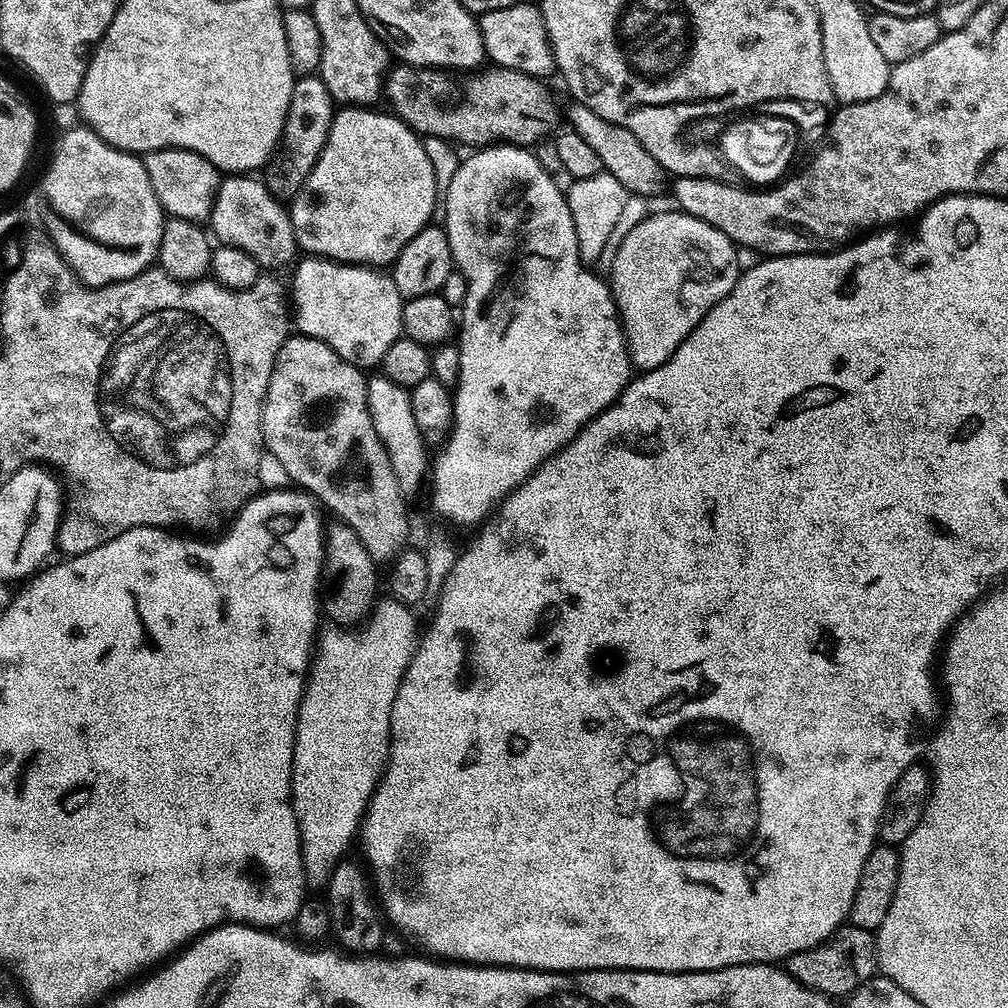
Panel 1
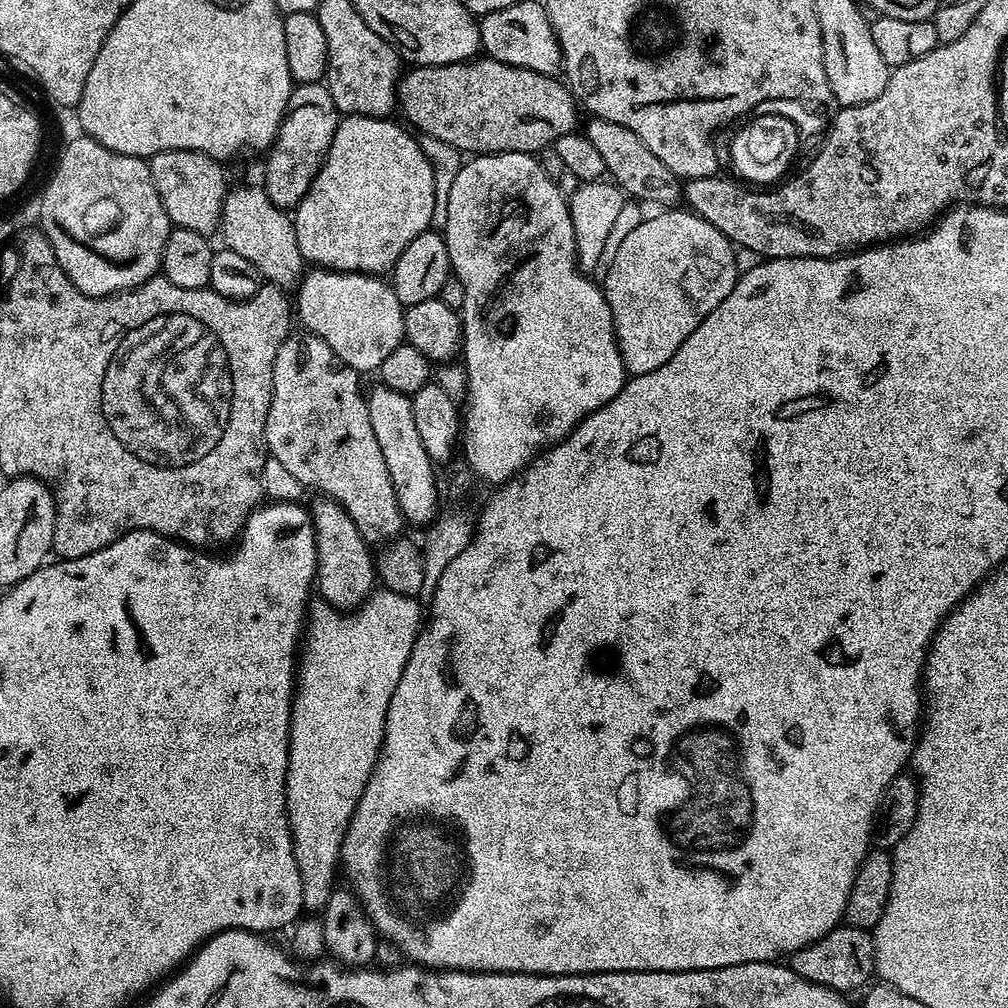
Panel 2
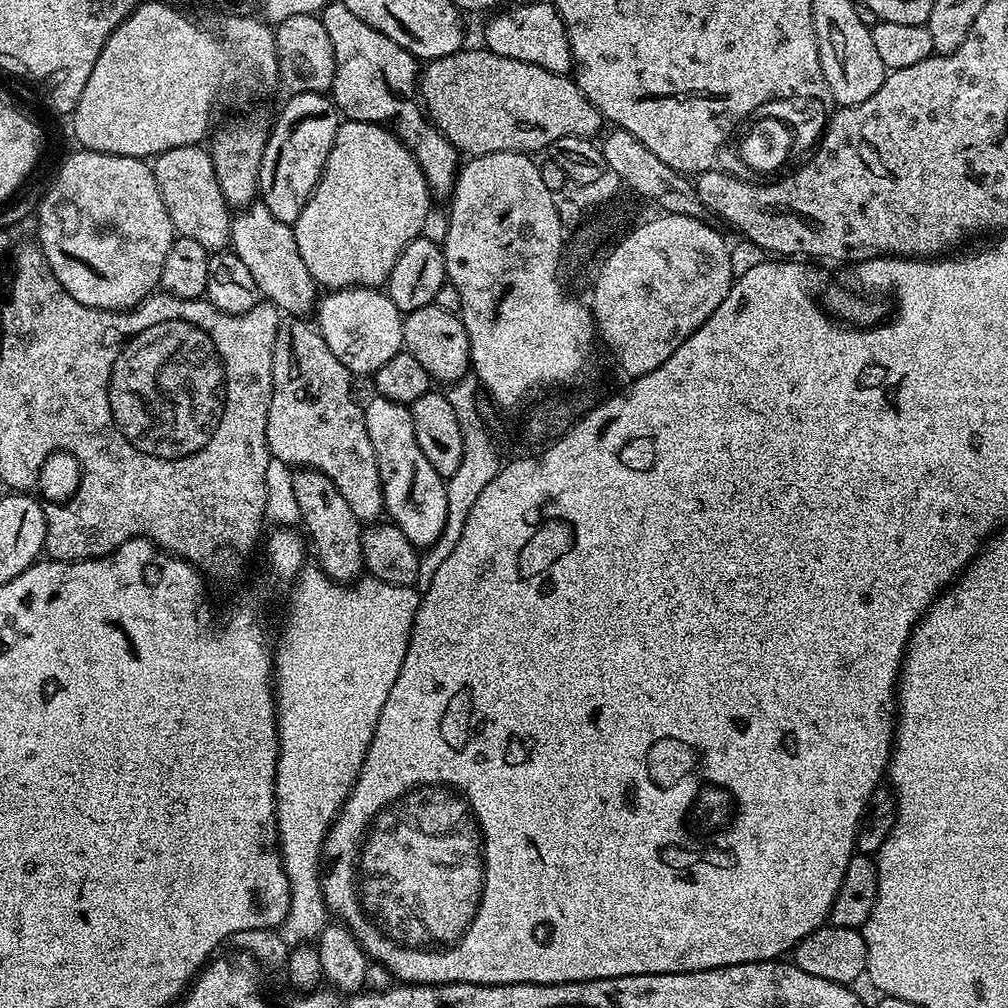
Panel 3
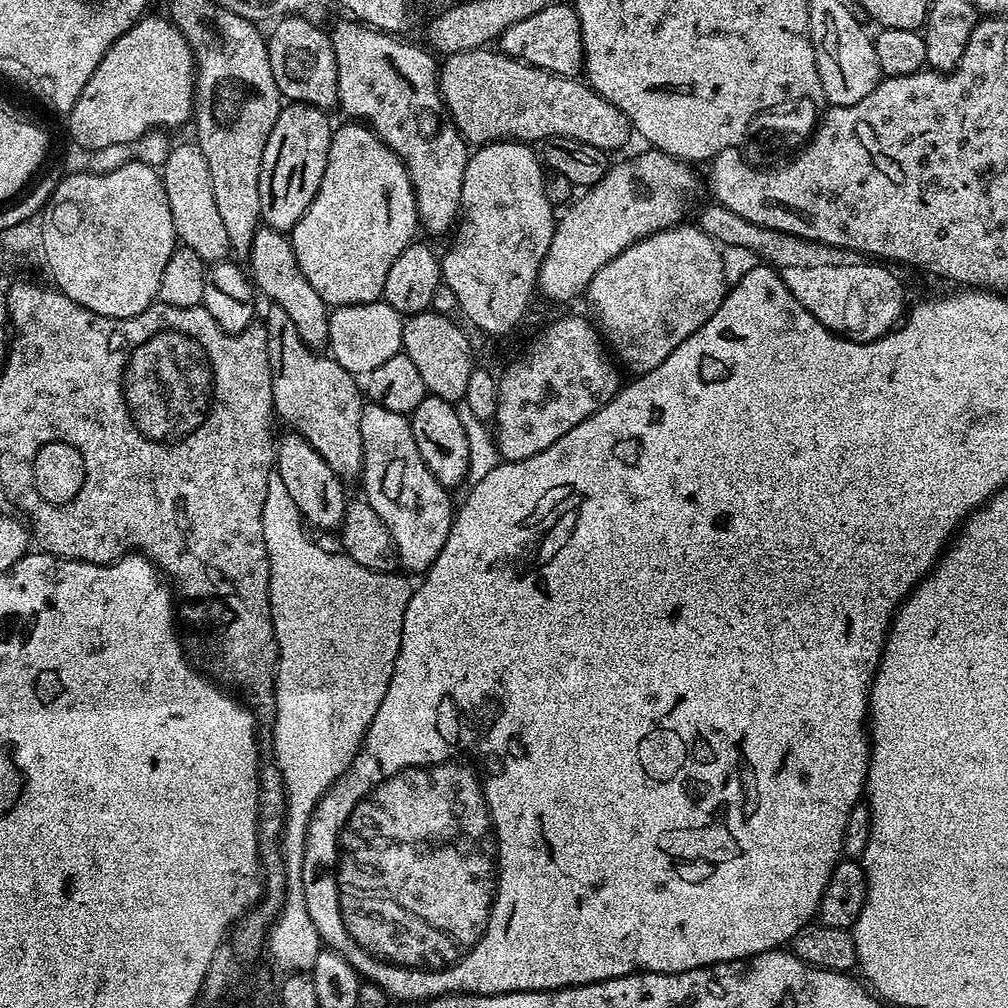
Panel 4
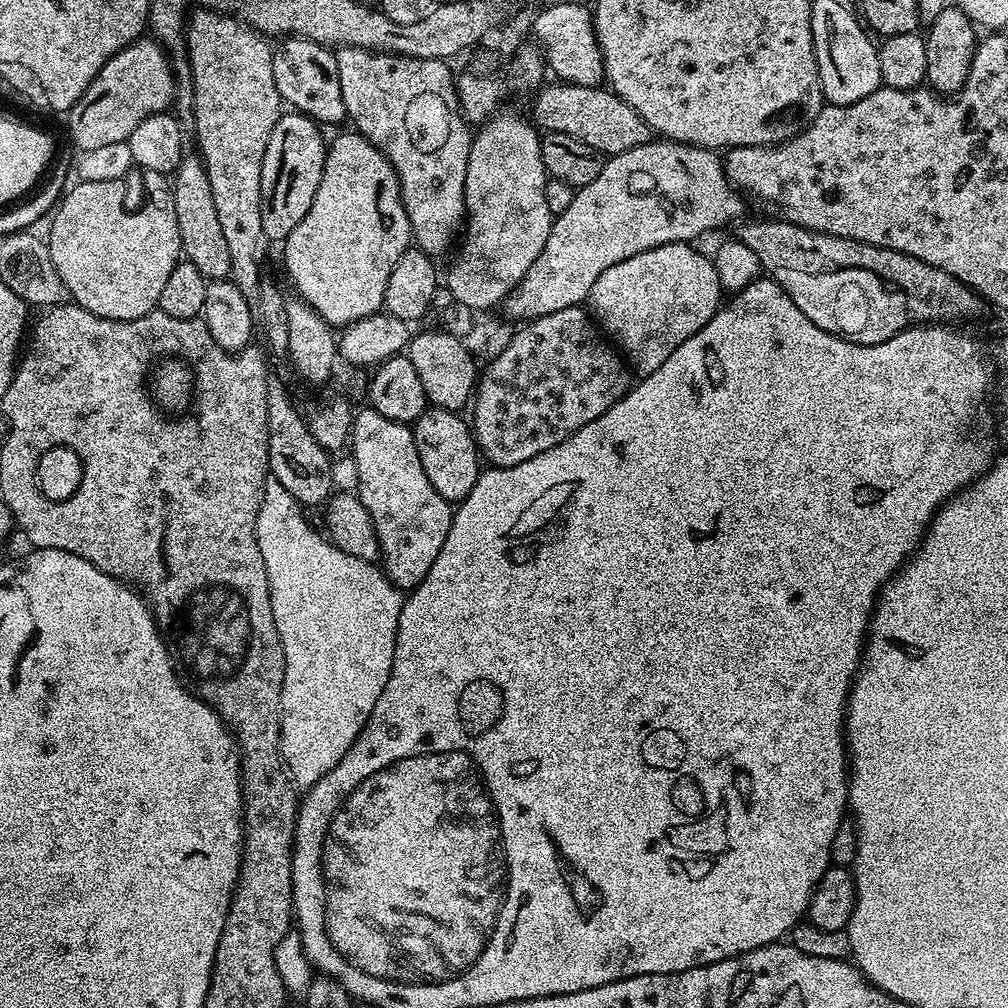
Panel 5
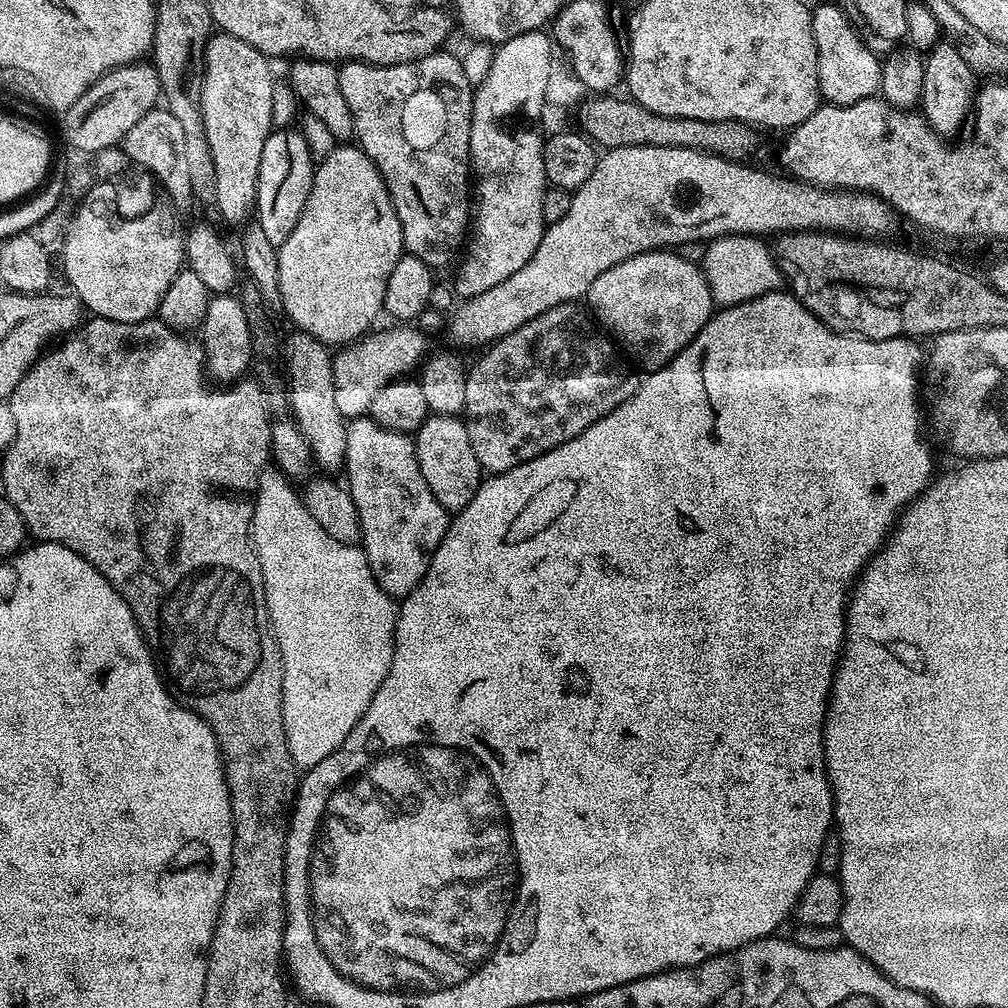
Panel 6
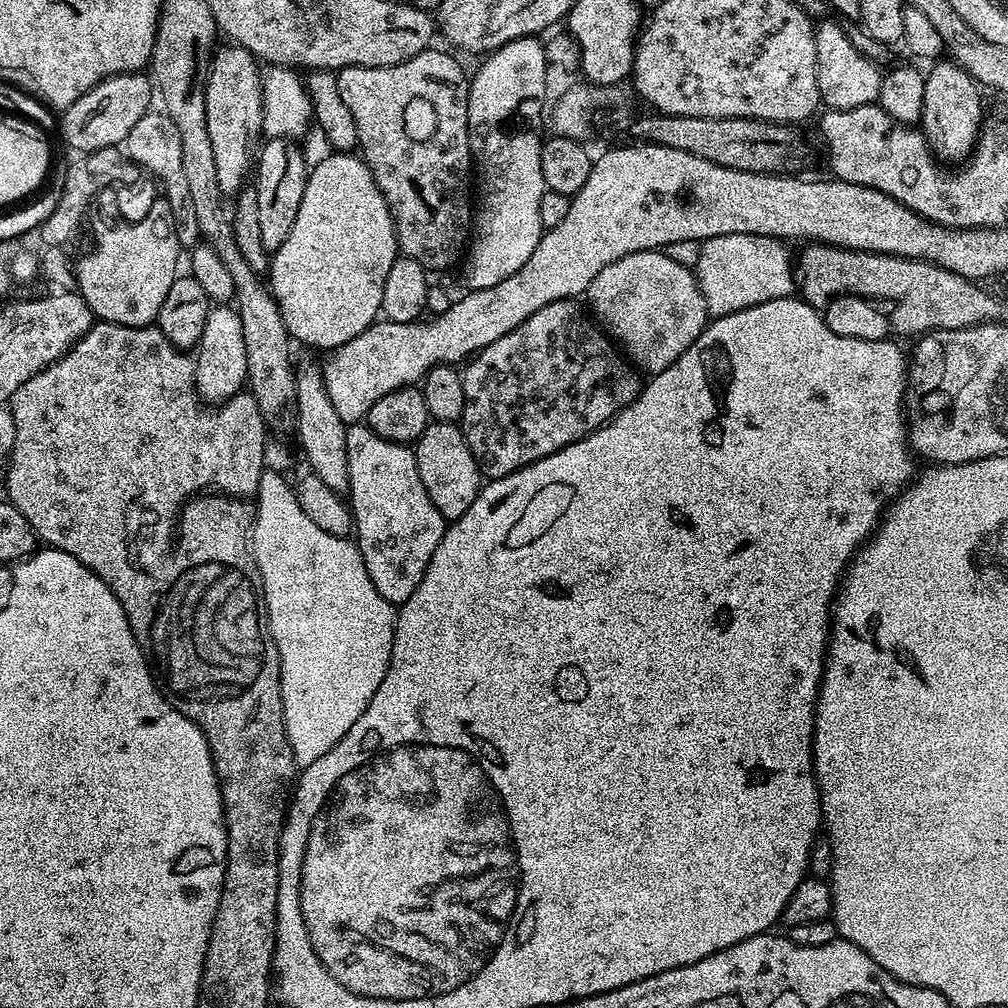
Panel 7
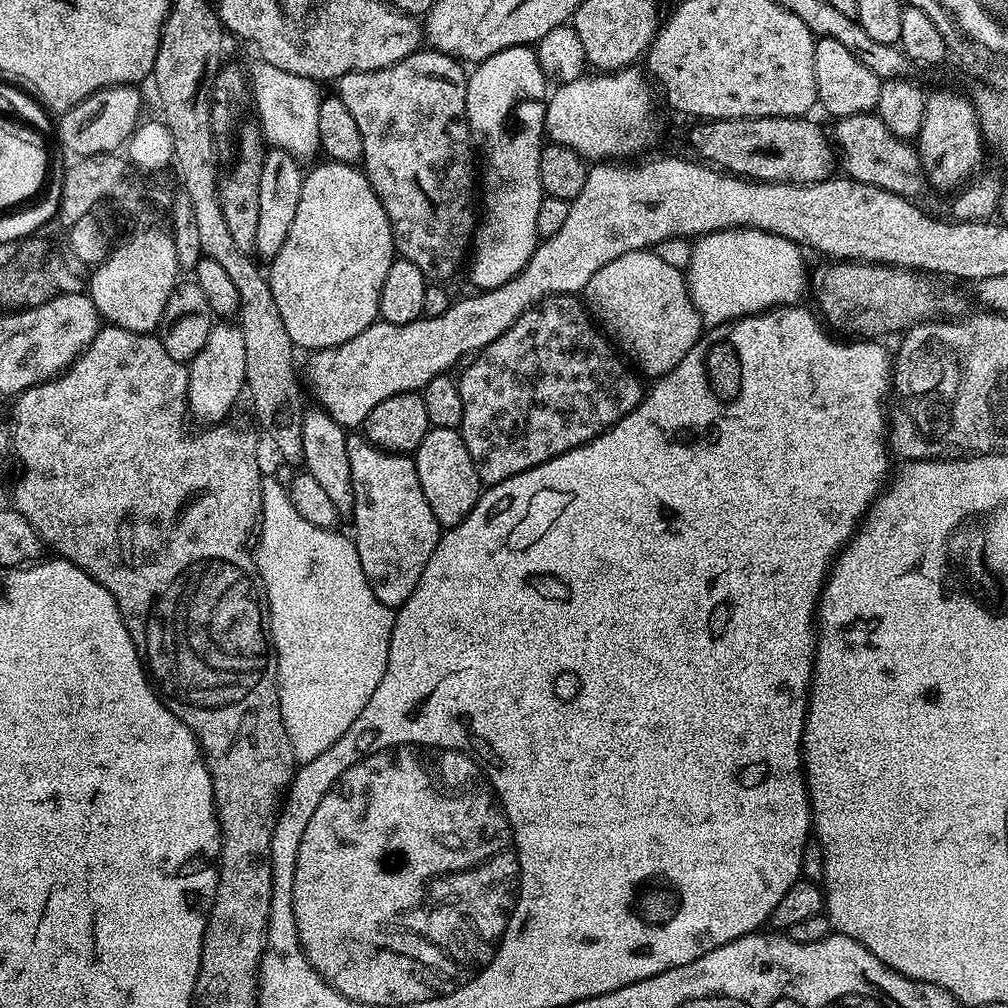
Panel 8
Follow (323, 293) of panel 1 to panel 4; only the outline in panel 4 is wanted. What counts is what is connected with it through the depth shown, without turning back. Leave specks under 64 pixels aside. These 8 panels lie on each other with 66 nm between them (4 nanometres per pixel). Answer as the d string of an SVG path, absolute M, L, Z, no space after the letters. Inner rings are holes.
M383 300L366 304L341 305L329 315L328 348L332 358L355 376L367 376L403 347L404 318Z

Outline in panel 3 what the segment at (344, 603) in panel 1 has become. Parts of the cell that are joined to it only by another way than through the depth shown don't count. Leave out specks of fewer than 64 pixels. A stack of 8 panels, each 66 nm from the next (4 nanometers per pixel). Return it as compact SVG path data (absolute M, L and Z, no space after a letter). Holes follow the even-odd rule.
M300 468L292 473L292 489L294 502L298 502L300 520L304 524L303 531L307 539L316 543L315 563L337 582L352 582L365 571L362 554L361 521L357 520L354 510L350 510L350 502L338 494L338 486L313 468Z

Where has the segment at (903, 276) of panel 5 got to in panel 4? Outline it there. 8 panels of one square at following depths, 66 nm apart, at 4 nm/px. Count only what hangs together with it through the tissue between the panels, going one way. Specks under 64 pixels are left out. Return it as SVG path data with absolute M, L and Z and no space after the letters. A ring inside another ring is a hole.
M708 202L708 205L701 210L698 227L709 238L716 241L717 245L724 248L743 246L746 250L754 250L756 256L765 265L777 270L796 266L846 266L847 264L855 264L858 260L855 252L846 252L842 248L835 248L829 244L798 238L794 234L786 234L778 230L754 226L754 222L746 222L746 218L738 218L738 214L734 214L734 210L726 210L726 206L715 202Z

